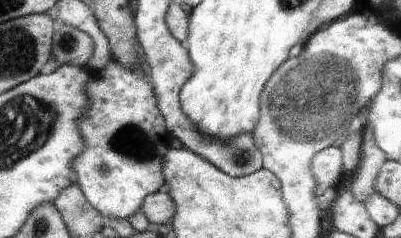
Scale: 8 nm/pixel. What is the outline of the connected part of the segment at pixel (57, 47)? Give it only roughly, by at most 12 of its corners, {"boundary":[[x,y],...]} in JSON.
{"boundary":[[63,23],[53,32],[59,65],[87,68],[94,44],[88,33]]}

